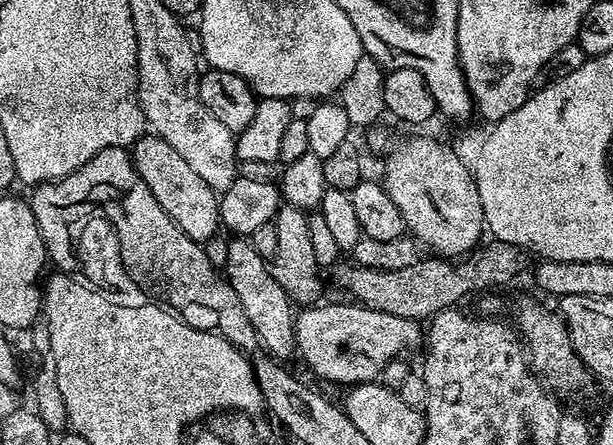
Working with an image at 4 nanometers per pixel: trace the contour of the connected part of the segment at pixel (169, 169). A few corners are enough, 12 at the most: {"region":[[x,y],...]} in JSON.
{"region":[[165,139],[130,154],[165,215],[207,243],[219,197]]}

